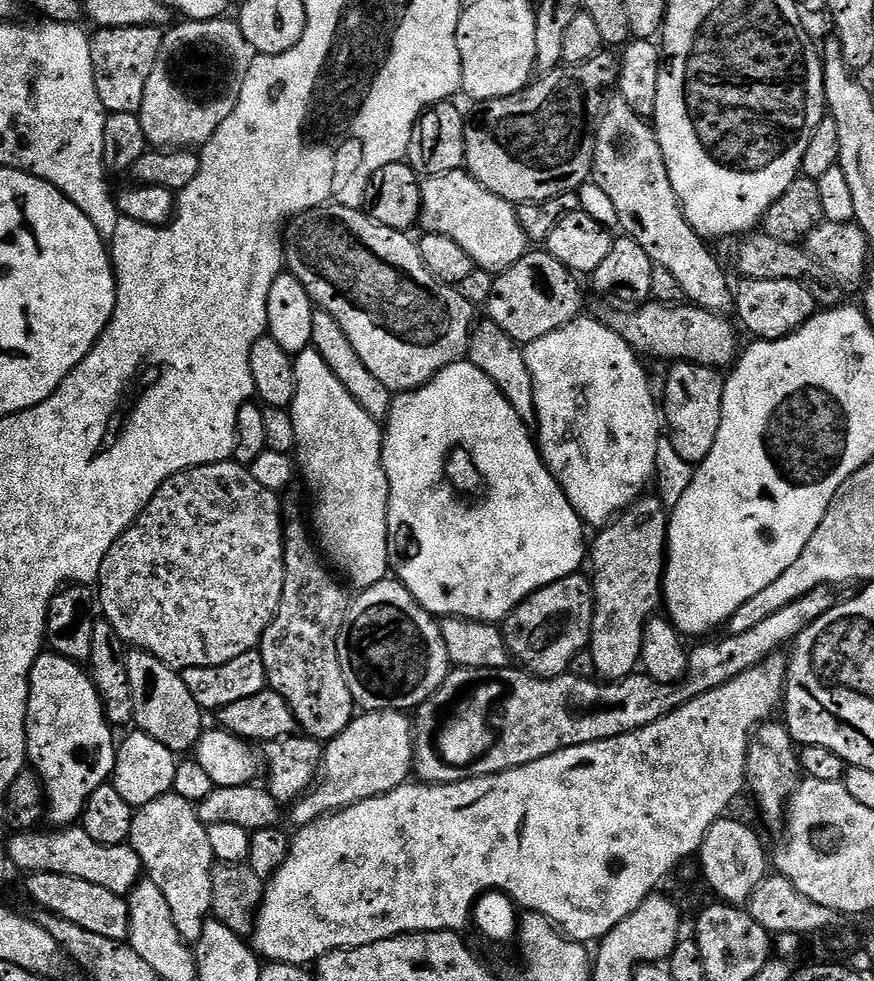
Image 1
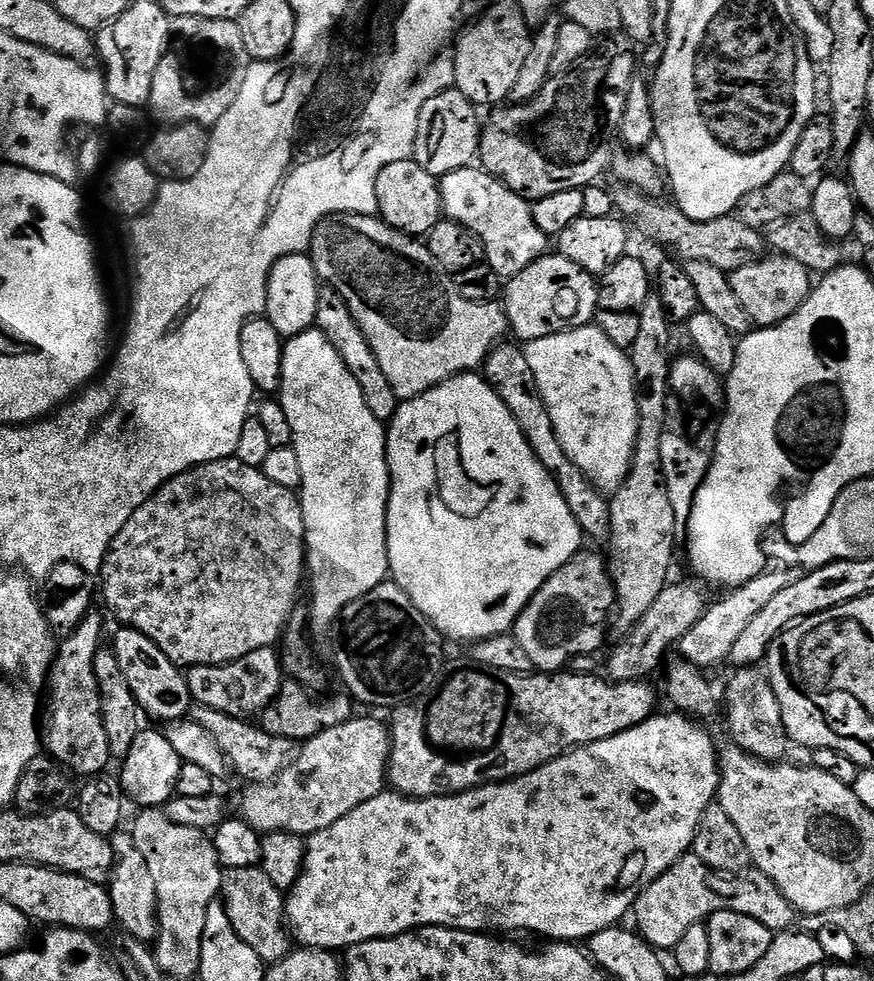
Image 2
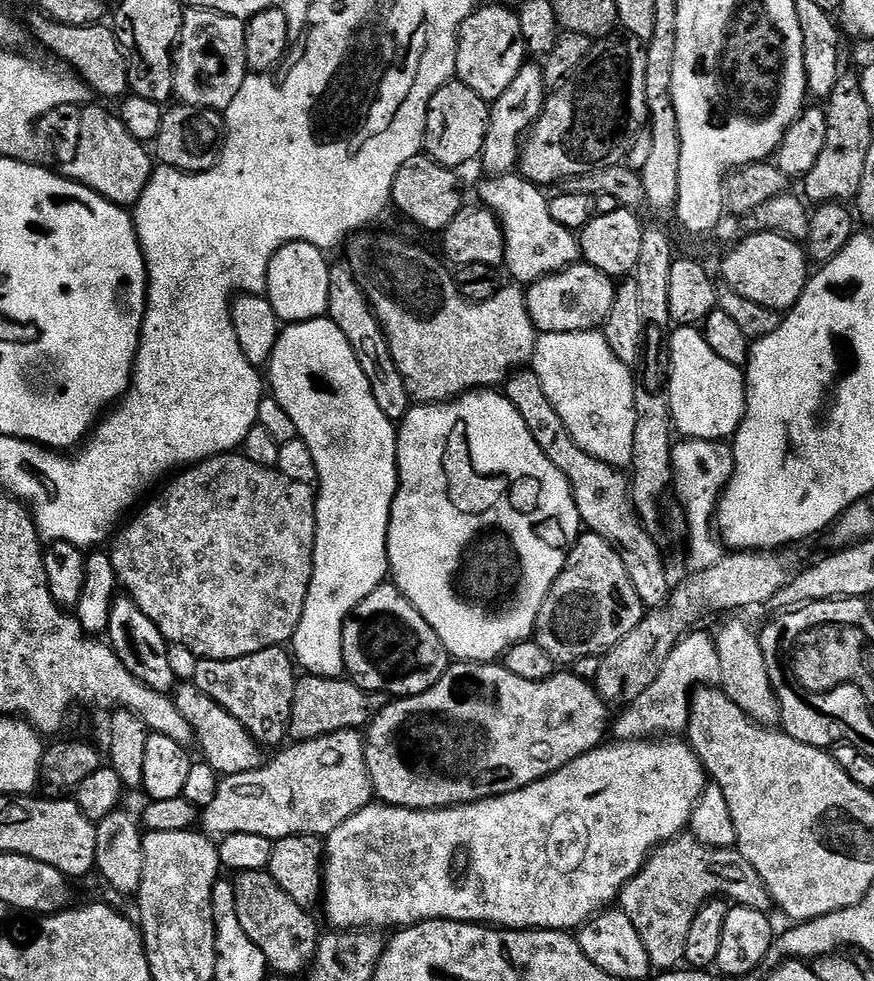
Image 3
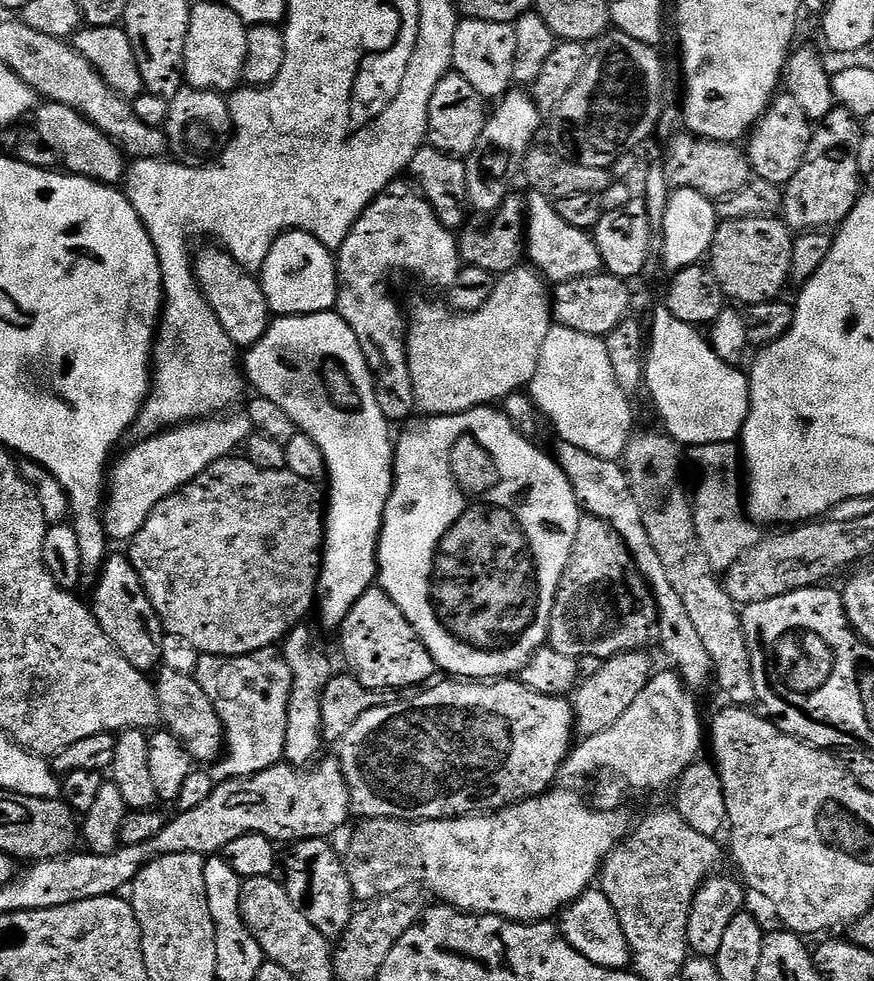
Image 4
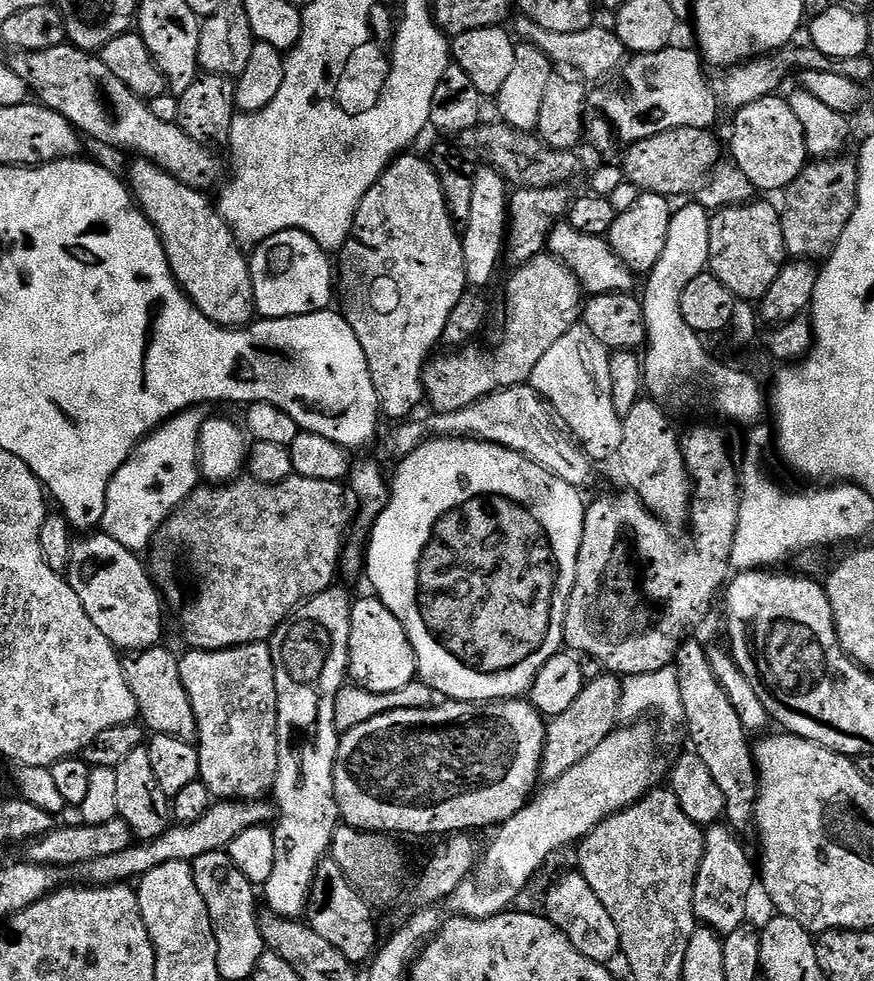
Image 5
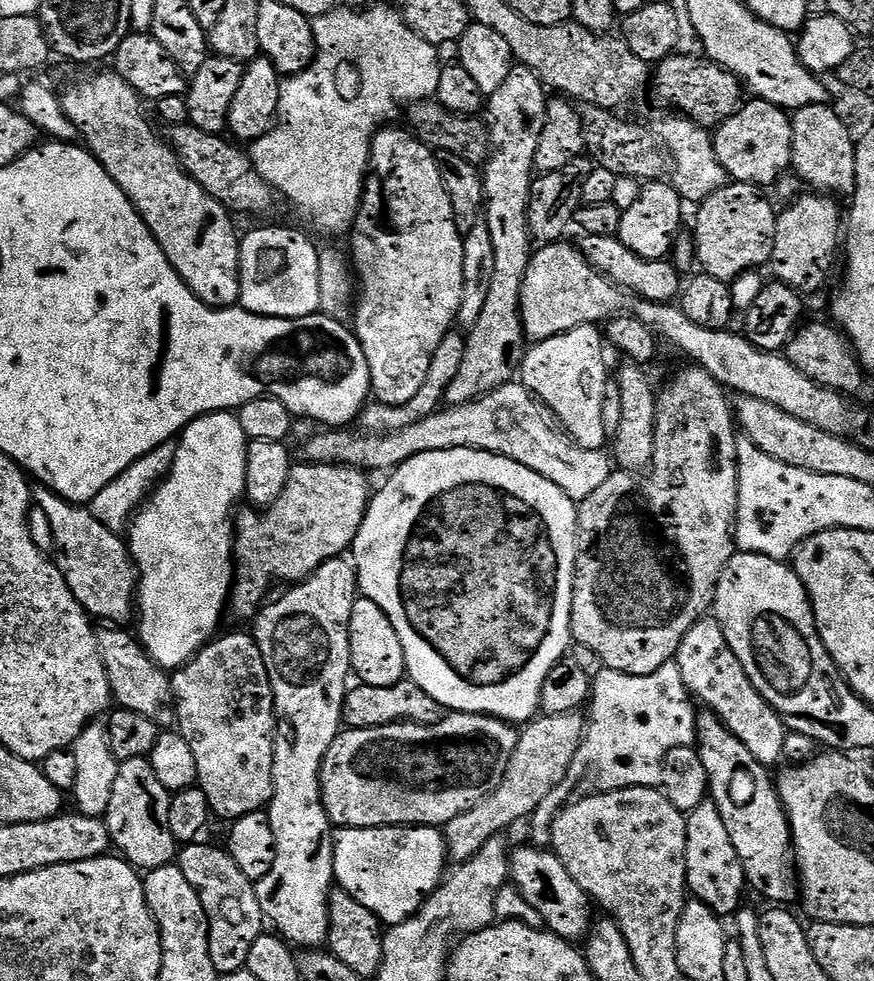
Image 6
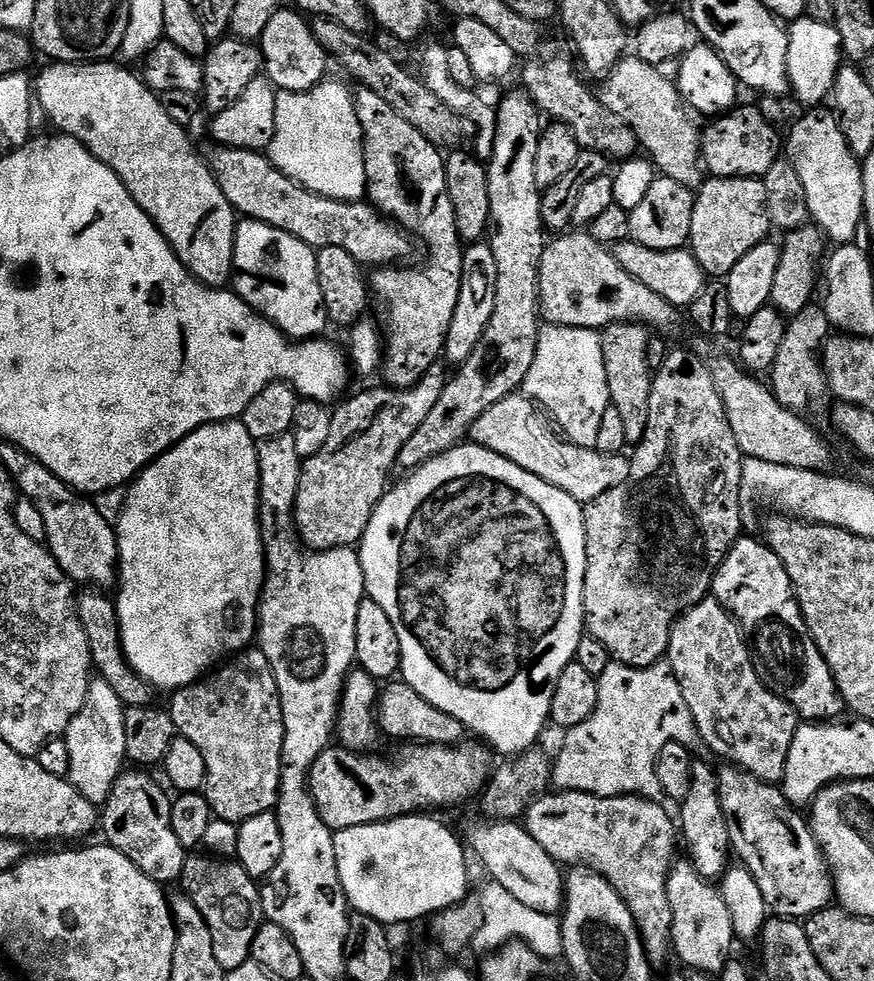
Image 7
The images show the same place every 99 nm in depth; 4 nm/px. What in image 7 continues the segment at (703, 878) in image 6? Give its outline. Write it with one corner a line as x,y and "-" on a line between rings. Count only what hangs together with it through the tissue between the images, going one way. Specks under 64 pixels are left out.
700,758
693,763
690,794
686,794
686,798
678,804
678,828
682,833
683,851
684,848
688,851
685,852
687,859
692,861
692,865
704,875
705,880
719,882
724,879
724,873
728,871
734,853
730,830
726,826
718,794
718,772
715,767
712,769
708,762
707,759

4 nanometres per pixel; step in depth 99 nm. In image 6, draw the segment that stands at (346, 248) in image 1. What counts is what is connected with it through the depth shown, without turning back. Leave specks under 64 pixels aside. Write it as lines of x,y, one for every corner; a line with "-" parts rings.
568,242
545,244
533,251
526,278
522,282
520,317
524,335
535,342
554,338
578,326
603,325
627,309
624,308
628,304
627,299
629,297
623,288
586,262
579,247
572,245
571,248

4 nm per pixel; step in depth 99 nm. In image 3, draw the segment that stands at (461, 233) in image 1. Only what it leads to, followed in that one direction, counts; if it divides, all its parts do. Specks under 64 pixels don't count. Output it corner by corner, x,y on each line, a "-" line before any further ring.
509,174
495,178
484,178
480,184
479,203
483,207
495,212
500,225
504,228
504,262
503,267
508,268
508,272
513,276
515,283
520,286
527,286
546,278
555,272
561,272
564,268
569,268
571,264
577,263
581,259
580,242
577,233
571,232
566,226
559,222
554,222
550,214
548,205
549,197
543,196
541,189
524,179
519,174

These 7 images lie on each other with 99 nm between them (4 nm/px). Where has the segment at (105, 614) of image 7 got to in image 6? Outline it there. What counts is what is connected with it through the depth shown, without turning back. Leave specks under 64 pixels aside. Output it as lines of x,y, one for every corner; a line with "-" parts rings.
104,626
96,634
96,645
100,647
100,661
106,666
113,701
134,714
150,718
150,722
154,722
162,730
171,729
176,722
172,677
159,664
154,663
143,647
133,637
132,641
124,631
120,626

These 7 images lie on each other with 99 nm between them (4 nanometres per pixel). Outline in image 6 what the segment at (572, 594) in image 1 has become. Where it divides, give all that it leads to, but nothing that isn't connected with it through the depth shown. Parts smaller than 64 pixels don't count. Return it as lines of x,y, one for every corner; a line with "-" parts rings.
687,366
664,389
660,397
654,400
656,409
656,445
652,455
654,467
649,474
637,474
623,470
613,471
612,476
590,494
590,498
579,501
576,514
576,581
572,595
572,639
577,644
594,650
604,663
605,668
621,671
622,674
644,676
654,674
660,666
675,661
676,651
682,646
682,638
698,621
709,615
716,602
718,582
722,570
737,551
736,511
739,508
739,464
736,461
736,439
738,425
734,419
734,408
724,395
725,389
704,368

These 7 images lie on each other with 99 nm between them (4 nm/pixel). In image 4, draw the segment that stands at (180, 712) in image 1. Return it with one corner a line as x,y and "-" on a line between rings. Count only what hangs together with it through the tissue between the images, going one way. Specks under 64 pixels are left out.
109,555
108,561
104,563
104,569
100,571
100,576
96,580
94,591
96,597
90,600
90,607
106,638
114,642
114,646
123,654
126,662
130,662
130,666
134,666
142,673
151,673
151,668
155,669
161,663
159,660
164,652
166,633
138,578
138,570
134,570
127,555

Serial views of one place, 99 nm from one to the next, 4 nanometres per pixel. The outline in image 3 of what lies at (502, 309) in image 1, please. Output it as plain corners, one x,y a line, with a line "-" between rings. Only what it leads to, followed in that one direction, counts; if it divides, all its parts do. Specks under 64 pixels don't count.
577,262
561,272
550,274
538,282
527,285
526,306
537,333
595,332
603,329
610,310
614,307
617,281
602,274
594,266

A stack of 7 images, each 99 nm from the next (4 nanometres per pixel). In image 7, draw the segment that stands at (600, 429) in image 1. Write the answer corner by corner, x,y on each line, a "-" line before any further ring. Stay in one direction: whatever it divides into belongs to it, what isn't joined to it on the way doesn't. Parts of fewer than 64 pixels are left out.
548,324
541,327
534,366
524,379
523,395
535,400
556,422
556,427
579,448
595,448
602,414
610,406
601,333
595,328

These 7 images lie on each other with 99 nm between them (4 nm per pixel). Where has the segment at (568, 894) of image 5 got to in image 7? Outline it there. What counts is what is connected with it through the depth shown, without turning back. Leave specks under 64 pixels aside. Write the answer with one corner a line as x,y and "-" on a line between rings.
493,819
486,823
488,824
473,826
467,843
470,845
471,855
476,855
481,866
492,875
489,876
491,883
502,886
509,894
514,894
514,898
530,906
530,910
556,916
566,903
566,876
561,865
554,858
550,858
550,854
546,854
546,850
542,850
538,842
534,842
523,823
503,819

